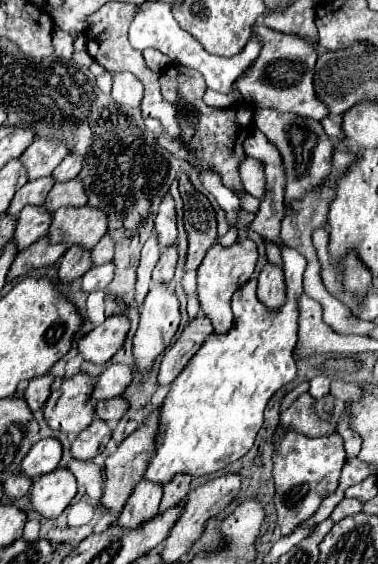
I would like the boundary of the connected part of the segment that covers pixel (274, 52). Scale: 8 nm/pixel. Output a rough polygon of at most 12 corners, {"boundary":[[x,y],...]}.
{"boundary":[[260,23],[258,59],[234,81],[258,107],[316,121],[318,43]]}

